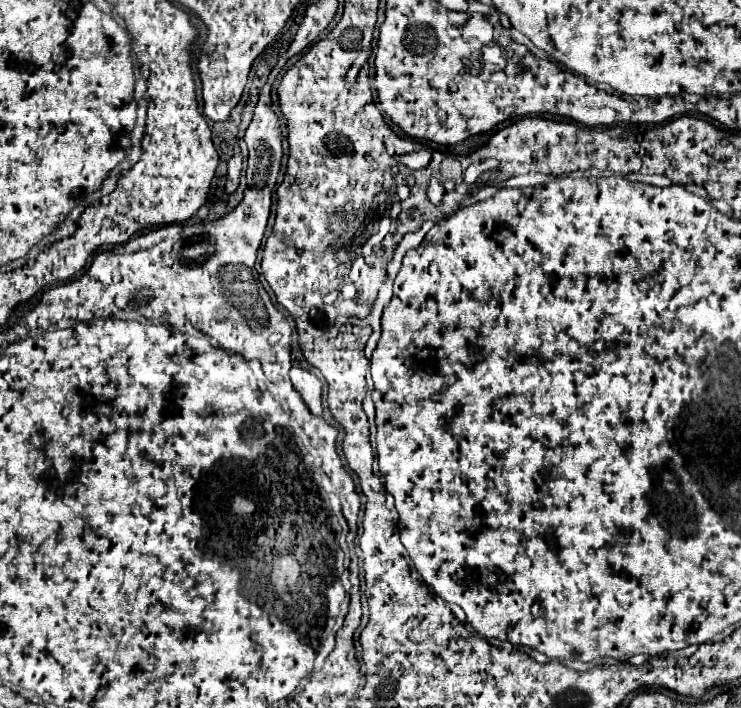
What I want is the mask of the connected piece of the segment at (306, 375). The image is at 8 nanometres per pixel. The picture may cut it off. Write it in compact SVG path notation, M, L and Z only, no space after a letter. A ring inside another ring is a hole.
M296 366L290 370L290 380L292 380L296 392L302 396L308 410L314 416L322 416L322 384L320 384L320 380L312 372L296 368Z

